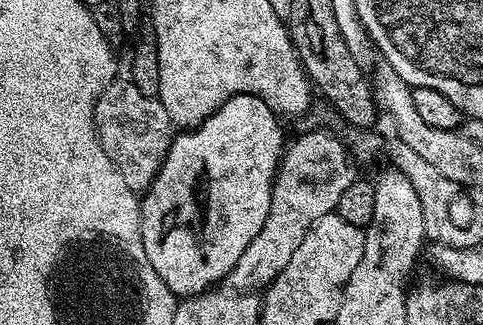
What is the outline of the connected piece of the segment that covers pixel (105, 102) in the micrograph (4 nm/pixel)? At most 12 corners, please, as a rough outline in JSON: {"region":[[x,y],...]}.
{"region":[[129,79],[98,96],[94,132],[142,195],[176,126]]}

